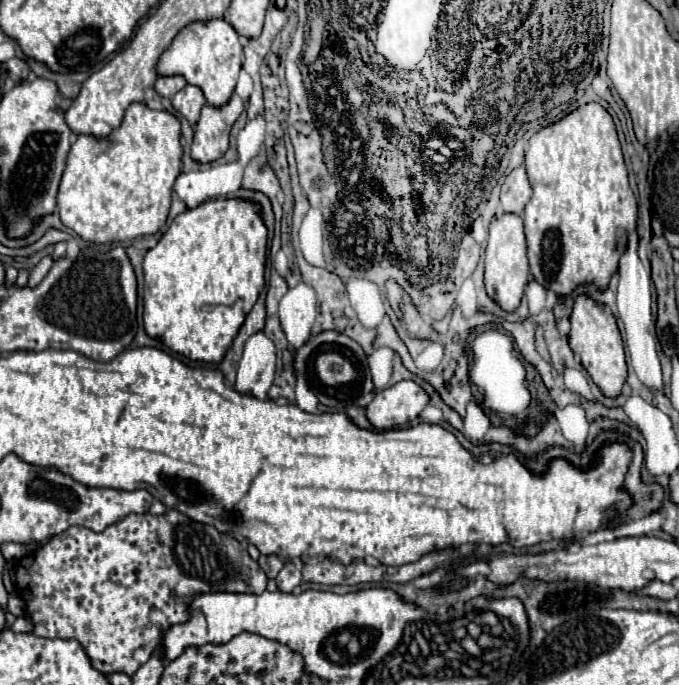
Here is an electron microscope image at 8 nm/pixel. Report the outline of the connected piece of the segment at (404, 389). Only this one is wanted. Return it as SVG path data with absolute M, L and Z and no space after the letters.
M403 380L377 392L365 406L365 414L369 424L377 430L391 430L393 426L403 426L409 420L415 420L427 406L427 400L429 398L419 384Z

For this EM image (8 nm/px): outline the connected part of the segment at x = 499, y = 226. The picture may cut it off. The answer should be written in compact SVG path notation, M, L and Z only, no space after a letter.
M503 214L495 218L489 228L489 242L485 250L485 290L505 312L517 310L523 290L529 282L529 264L527 264L527 244L523 234L523 220L517 214Z

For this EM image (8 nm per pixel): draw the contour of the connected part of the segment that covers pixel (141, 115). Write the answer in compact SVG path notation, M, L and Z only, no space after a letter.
M131 104L117 130L107 140L77 136L67 156L67 168L57 194L61 222L93 244L125 242L155 234L165 224L171 192L181 174L181 126L175 116Z

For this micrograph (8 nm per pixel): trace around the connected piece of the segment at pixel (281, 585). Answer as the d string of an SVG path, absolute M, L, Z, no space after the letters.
M289 562L289 564L285 564L283 570L277 574L275 582L277 582L277 588L279 588L281 592L291 592L295 586L301 584L301 570L299 570L293 562Z

